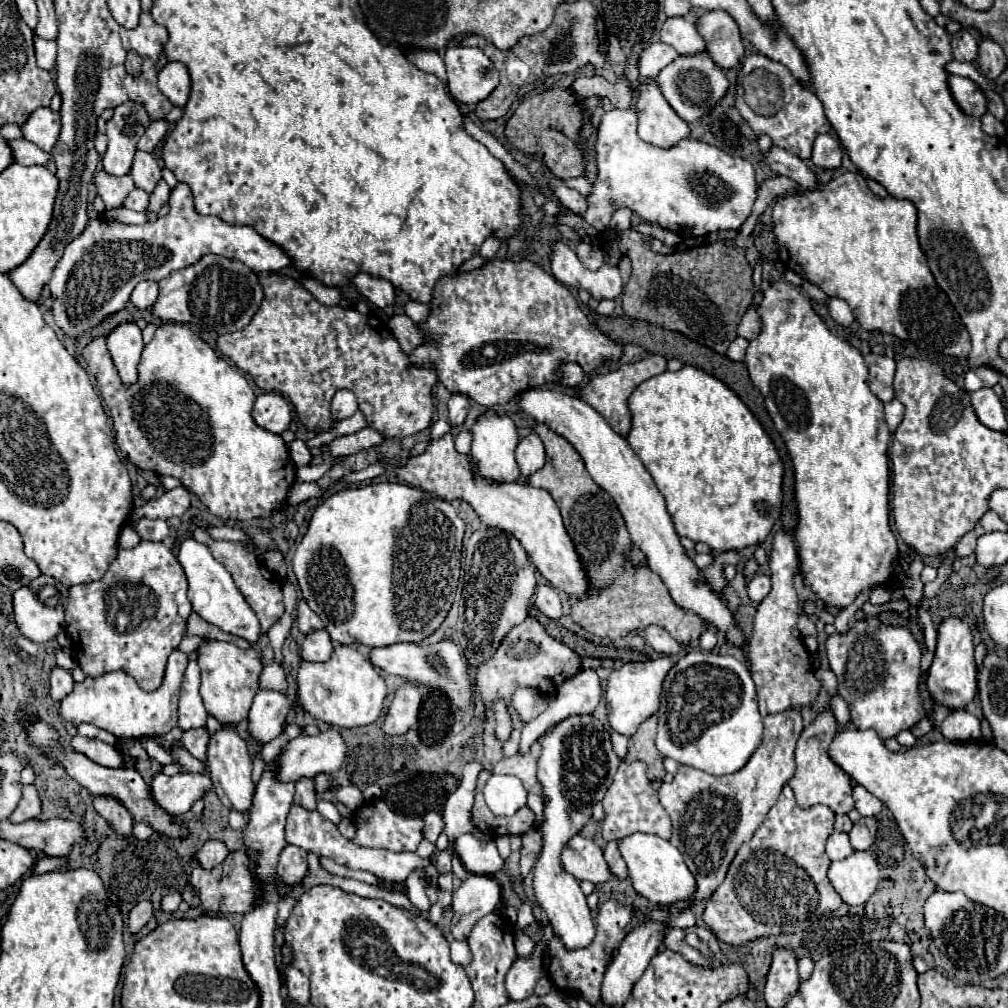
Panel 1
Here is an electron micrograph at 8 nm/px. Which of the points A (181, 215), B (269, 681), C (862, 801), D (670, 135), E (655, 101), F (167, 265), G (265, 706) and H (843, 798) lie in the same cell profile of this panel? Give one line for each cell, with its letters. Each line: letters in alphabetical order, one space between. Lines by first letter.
A F
B
C
D E
G
H

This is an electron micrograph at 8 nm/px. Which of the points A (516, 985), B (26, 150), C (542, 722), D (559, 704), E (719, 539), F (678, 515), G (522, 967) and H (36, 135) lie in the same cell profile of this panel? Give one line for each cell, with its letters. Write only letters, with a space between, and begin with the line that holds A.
A G
B
C D
E F
H

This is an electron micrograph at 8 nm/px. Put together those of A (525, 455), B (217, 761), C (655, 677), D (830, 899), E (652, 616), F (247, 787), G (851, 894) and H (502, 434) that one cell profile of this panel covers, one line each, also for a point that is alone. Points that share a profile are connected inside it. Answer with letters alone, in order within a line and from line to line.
A
B F
C
D
E
G
H

